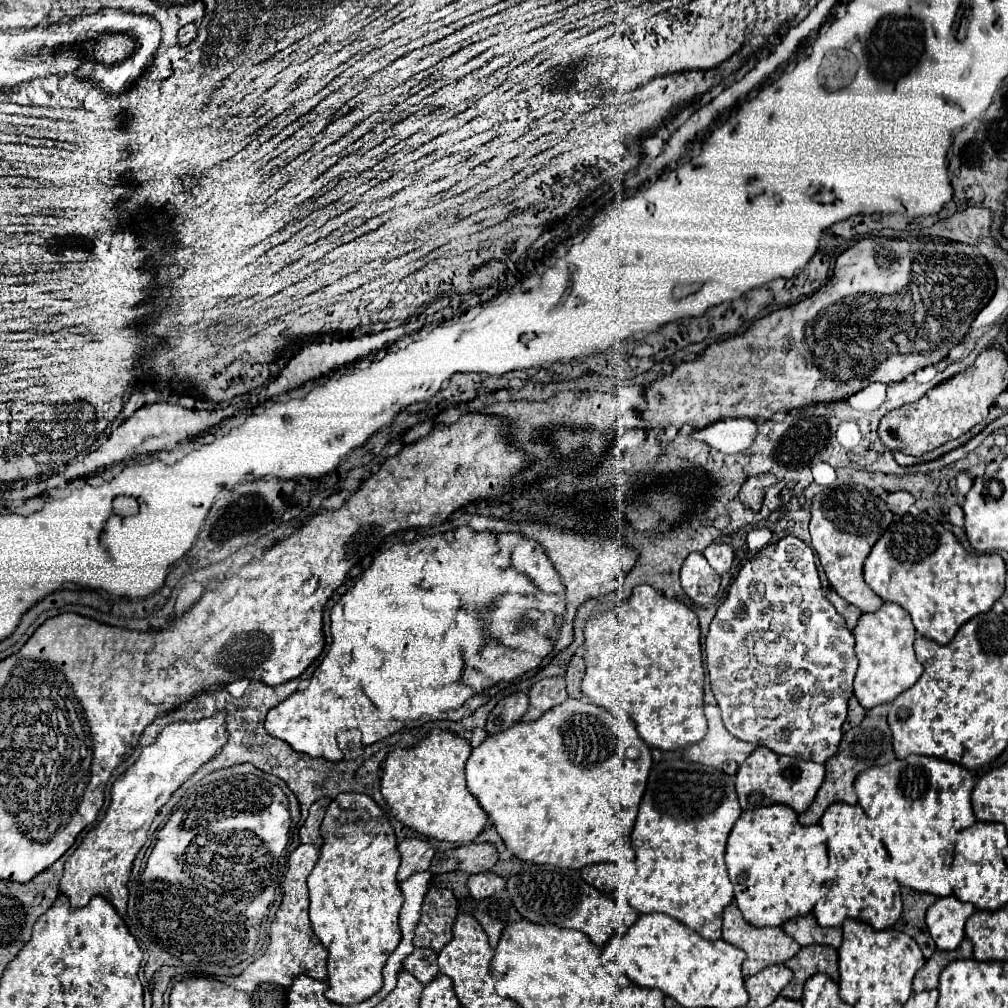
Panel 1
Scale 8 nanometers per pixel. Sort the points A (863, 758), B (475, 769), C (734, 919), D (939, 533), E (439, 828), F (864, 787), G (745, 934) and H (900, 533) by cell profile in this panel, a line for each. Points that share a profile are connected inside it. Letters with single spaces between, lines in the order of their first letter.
A
B
C G
D H
E
F

